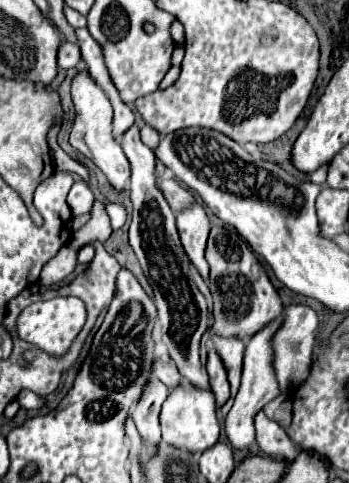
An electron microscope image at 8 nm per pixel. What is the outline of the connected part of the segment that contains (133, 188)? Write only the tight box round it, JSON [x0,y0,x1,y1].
[119,124,211,388]

